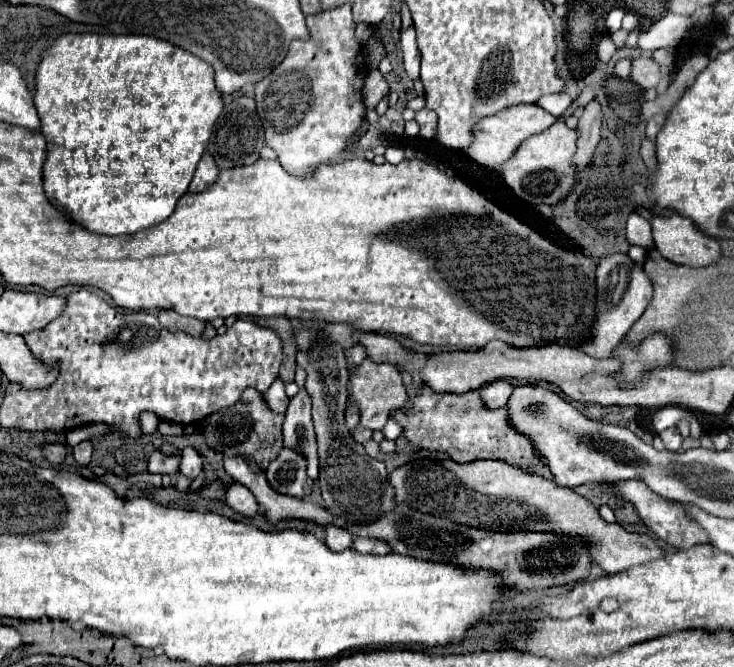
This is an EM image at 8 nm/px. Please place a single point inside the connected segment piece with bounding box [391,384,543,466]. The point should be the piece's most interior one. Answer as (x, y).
(460, 424)

